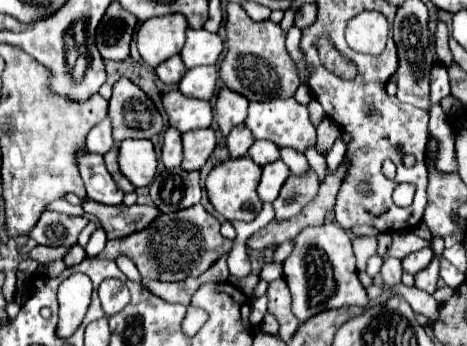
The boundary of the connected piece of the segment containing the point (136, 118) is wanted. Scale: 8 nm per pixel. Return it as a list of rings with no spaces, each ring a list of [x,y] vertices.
[[[121,78],[113,86],[109,114],[115,142],[127,138],[151,138],[163,128],[163,118],[155,104],[127,78]]]

